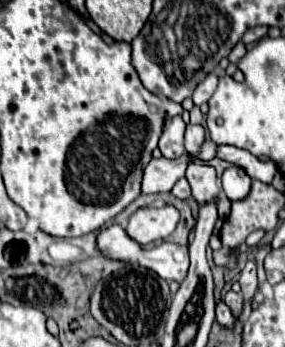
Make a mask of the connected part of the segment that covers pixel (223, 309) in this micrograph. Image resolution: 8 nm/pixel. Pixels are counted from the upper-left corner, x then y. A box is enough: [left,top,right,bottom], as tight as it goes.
[216,303,236,329]

